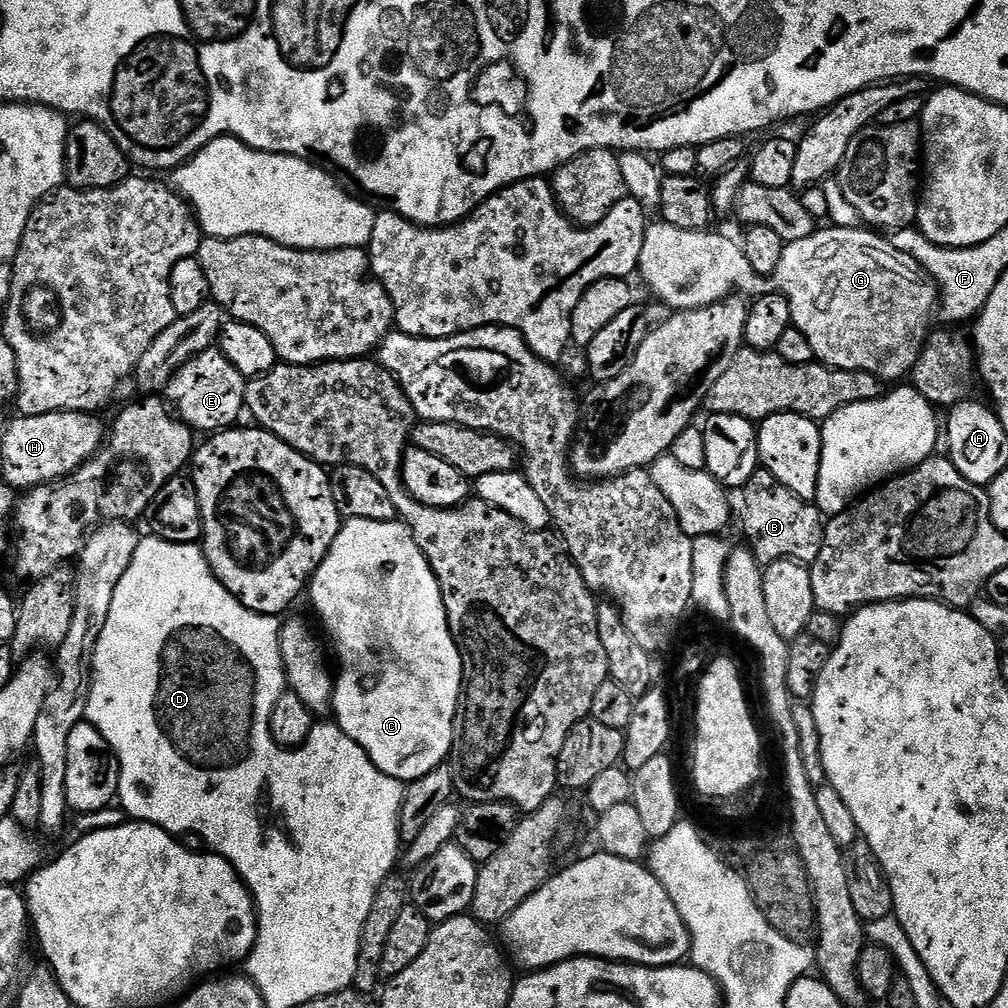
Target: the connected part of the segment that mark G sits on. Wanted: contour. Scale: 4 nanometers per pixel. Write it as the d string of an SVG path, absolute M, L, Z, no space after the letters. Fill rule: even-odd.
M652 222L642 242L638 276L672 310L710 306L736 293L755 298L765 292L777 291L790 302L792 323L802 330L802 334L806 334L810 346L814 346L814 354L819 363L838 370L862 370L885 382L903 381L900 379L903 376L905 379L911 373L934 328L932 316L934 320L938 312L936 281L914 258L897 252L891 239L884 237L883 240L879 231L864 226L824 227L798 242L785 244L782 262L778 262L778 270L774 270L769 278L756 273L743 247L737 241L735 244L728 236L719 236L713 230L682 230L678 226Z

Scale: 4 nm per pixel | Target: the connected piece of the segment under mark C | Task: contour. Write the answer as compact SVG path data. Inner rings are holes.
M370 518L345 519L340 525L338 538L334 538L326 558L322 558L322 562L312 573L306 596L312 599L312 608L316 611L321 626L328 631L328 636L332 639L332 648L340 659L340 672L338 668L334 676L330 705L331 715L336 715L333 716L336 725L350 738L354 738L354 742L358 742L362 750L366 750L370 762L378 766L382 774L395 780L401 782L417 780L445 763L452 755L452 739L457 733L456 710L460 707L460 691L464 688L464 663L448 625L448 615L446 606L442 602L442 590L438 586L438 578L426 562L422 550L418 550L418 542L414 542L412 531L404 525L403 520L397 518L386 522L374 522Z

